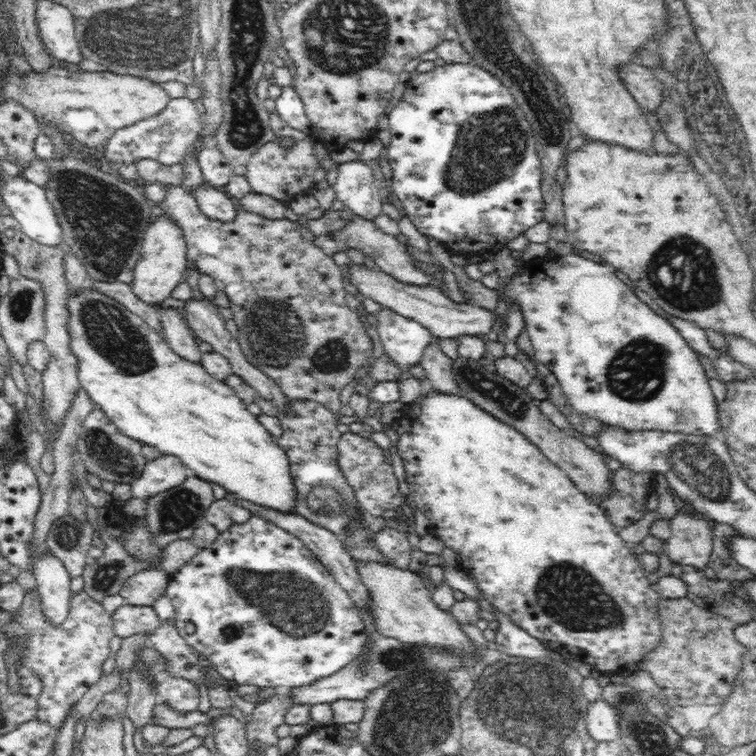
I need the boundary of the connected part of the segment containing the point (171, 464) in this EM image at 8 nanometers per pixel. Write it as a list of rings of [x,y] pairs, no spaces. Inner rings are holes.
[[[162,455],[158,456],[155,460],[147,461],[142,470],[143,474],[140,474],[131,485],[132,497],[138,499],[147,500],[148,498],[154,498],[158,494],[162,494],[172,488],[181,486],[189,476],[192,474],[182,465],[182,462],[174,455]]]

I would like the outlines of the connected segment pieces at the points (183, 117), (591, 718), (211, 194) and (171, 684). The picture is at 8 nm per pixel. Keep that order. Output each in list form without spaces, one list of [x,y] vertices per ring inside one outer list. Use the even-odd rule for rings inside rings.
[[[174,98],[162,109],[162,112],[150,119],[140,120],[132,127],[122,128],[106,140],[100,158],[105,168],[116,170],[123,164],[138,164],[142,159],[150,159],[172,167],[180,163],[189,147],[196,141],[203,128],[202,110],[199,102],[190,98]]]
[[[604,699],[589,702],[586,710],[587,733],[596,742],[614,741],[619,738],[619,710]]]
[[[209,185],[198,187],[193,192],[200,210],[208,218],[220,221],[234,221],[238,210],[234,198],[229,196],[223,189],[214,188]]]
[[[167,674],[157,683],[159,699],[178,712],[192,712],[200,704],[198,687],[193,681]]]

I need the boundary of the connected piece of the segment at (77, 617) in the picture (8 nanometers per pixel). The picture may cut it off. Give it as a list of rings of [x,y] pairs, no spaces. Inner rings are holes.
[[[34,590],[26,592],[21,610],[15,617],[24,630],[22,666],[27,672],[38,675],[43,684],[42,692],[36,698],[39,704],[37,719],[58,729],[68,708],[100,680],[102,664],[112,656],[113,617],[83,590],[75,592],[67,619],[62,624],[52,625],[46,620],[41,610],[41,597]]]

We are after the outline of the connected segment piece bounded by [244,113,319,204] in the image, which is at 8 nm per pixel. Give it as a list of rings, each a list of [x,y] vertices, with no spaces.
[[[278,113],[270,114],[269,119],[274,134],[280,138],[292,138],[294,146],[284,148],[278,142],[274,142],[258,148],[250,157],[244,175],[250,183],[252,193],[267,194],[289,204],[297,195],[312,191],[315,186],[314,172],[319,167],[318,161],[314,157],[314,148],[304,132],[292,129],[286,121],[281,120]]]

